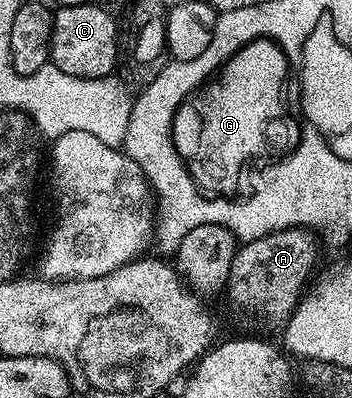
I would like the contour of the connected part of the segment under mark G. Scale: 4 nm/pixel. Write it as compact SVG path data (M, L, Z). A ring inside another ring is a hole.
M268 30L268 32L260 32L260 35L252 36L251 39L245 40L240 44L238 48L234 48L232 53L224 56L223 60L220 60L216 64L216 68L208 70L194 86L190 86L182 96L180 100L176 102L174 110L172 110L172 116L170 116L170 122L168 122L168 140L174 148L174 152L180 152L180 158L184 160L186 168L192 172L192 178L194 178L194 184L200 188L204 186L204 202L220 202L220 192L222 194L228 194L228 204L232 206L244 206L248 202L252 202L254 198L258 198L258 184L264 182L264 176L268 174L274 174L274 170L282 164L288 164L288 162L294 162L298 166L298 160L296 156L292 158L292 144L296 142L296 126L304 122L304 118L308 116L306 112L306 106L304 106L304 88L292 88L292 78L288 80L282 80L284 76L284 56L282 56L282 34L274 34Z

